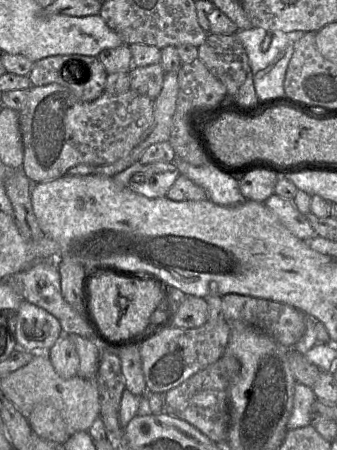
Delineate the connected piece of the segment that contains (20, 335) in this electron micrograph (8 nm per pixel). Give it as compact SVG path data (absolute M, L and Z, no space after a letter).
M26 300L21 302L16 314L16 350L46 352L62 333L53 315Z

